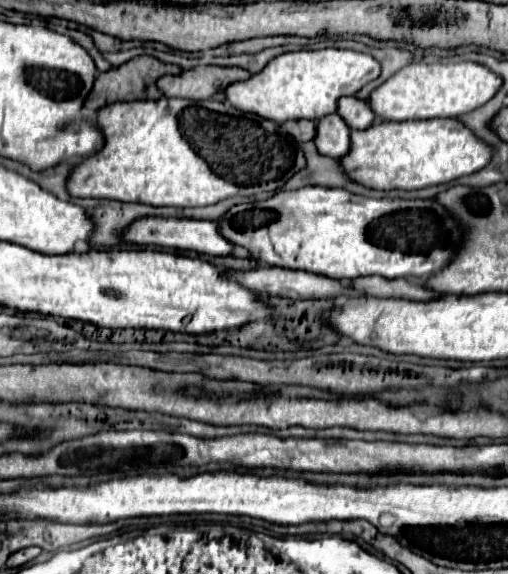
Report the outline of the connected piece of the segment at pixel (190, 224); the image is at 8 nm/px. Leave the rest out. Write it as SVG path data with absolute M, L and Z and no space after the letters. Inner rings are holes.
M143 217L135 221L127 231L125 231L127 243L137 243L137 245L157 245L157 247L169 247L169 249L187 249L187 251L197 251L203 255L215 255L215 257L225 257L233 253L233 243L219 233L219 223L217 221L205 221L205 219L165 219L165 217Z

